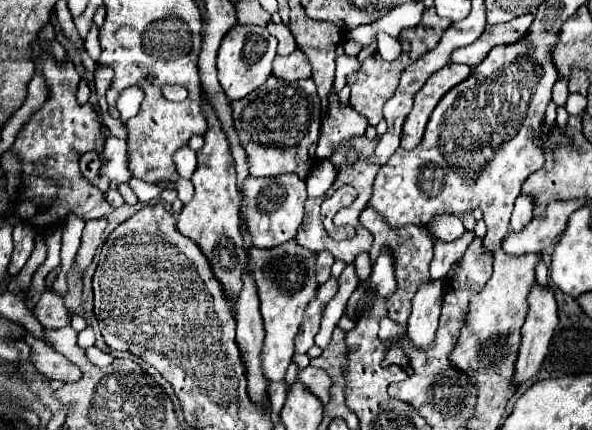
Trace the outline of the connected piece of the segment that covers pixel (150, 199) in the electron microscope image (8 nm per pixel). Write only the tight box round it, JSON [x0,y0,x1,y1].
[128,177,168,203]

